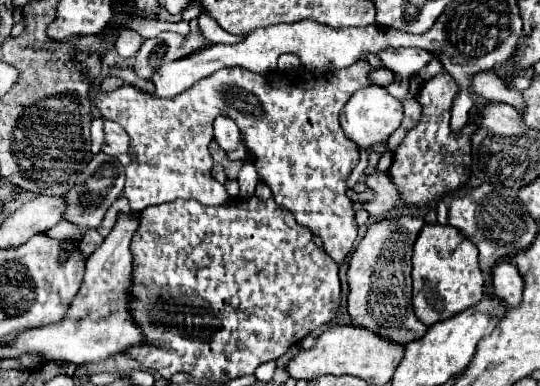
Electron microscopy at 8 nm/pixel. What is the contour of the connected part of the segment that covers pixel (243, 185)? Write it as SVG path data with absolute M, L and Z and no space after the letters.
M246 163L237 176L240 187L240 196L247 198L255 194L256 186L259 183L259 176L253 164Z

